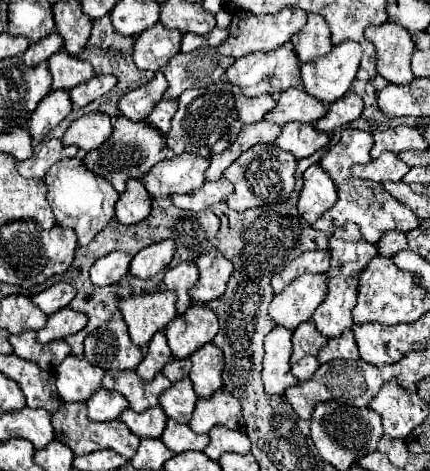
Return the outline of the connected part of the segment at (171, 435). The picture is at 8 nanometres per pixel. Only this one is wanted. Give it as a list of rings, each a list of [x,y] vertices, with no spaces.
[[[168,419],[166,429],[164,429],[160,439],[174,453],[204,451],[204,447],[208,447],[208,443],[210,443],[208,435],[198,435],[188,425],[180,425],[174,419]]]

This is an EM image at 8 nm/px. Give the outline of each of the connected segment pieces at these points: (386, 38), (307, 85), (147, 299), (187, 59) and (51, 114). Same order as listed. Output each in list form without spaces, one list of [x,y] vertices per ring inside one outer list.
[[[396,23],[370,25],[364,31],[366,39],[376,45],[378,73],[390,83],[410,83],[414,79],[410,57],[414,53],[414,41],[410,33]]]
[[[346,41],[334,45],[330,53],[302,65],[304,89],[322,103],[330,105],[338,101],[350,89],[360,67],[360,57],[362,47],[358,43]]]
[[[166,289],[120,299],[120,311],[128,325],[130,339],[138,347],[146,347],[154,333],[164,331],[166,323],[178,315],[176,299]]]
[[[202,47],[192,53],[178,53],[164,67],[168,79],[168,91],[164,99],[178,99],[186,89],[206,89],[218,83],[226,67],[234,63],[234,57],[218,53],[216,47]]]
[[[64,89],[50,91],[36,107],[34,115],[28,121],[28,131],[34,141],[42,141],[44,135],[54,129],[68,113],[72,111],[70,93]]]

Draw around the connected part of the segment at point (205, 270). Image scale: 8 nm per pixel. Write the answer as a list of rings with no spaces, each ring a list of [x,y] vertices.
[[[206,253],[196,259],[200,269],[198,283],[190,289],[190,297],[196,303],[210,303],[226,291],[228,277],[232,273],[232,263],[218,253]]]

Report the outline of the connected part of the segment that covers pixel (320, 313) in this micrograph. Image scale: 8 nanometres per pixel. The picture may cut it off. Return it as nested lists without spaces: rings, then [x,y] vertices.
[[[354,223],[338,227],[330,237],[328,295],[312,315],[312,321],[316,323],[318,333],[322,333],[324,337],[340,337],[352,325],[352,309],[356,305],[356,295],[358,295],[358,271],[362,271],[362,267],[366,267],[374,255],[378,255],[376,245],[366,243]]]

